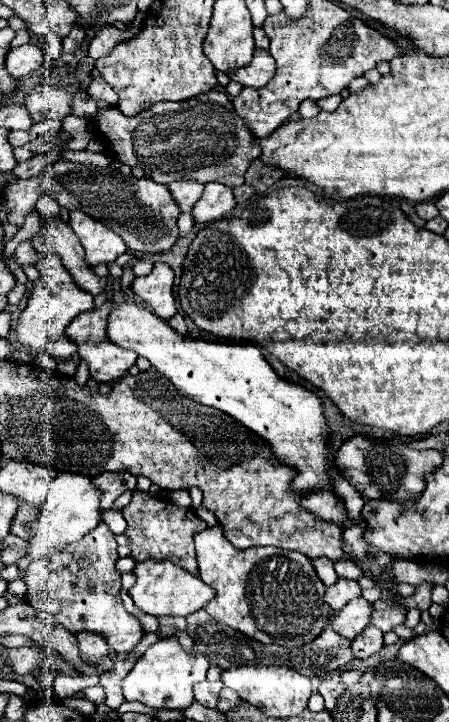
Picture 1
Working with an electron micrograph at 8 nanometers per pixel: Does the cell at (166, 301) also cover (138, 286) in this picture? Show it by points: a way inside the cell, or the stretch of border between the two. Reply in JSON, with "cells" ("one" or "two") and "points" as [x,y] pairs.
{"cells":"one","points":[[148,296]]}

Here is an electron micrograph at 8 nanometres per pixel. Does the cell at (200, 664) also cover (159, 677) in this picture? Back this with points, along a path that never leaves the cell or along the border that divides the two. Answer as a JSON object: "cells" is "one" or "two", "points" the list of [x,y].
{"cells":"one","points":[[193,679]]}

